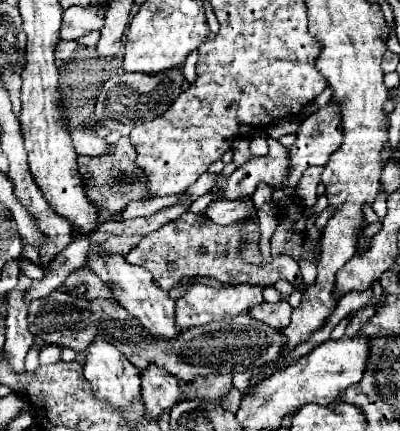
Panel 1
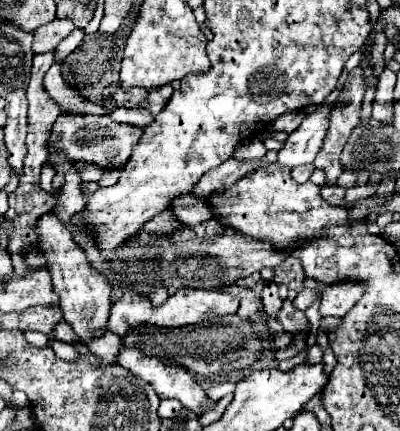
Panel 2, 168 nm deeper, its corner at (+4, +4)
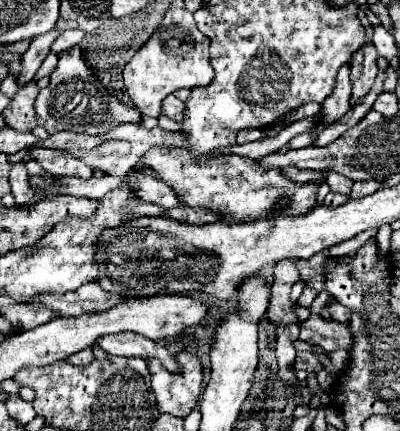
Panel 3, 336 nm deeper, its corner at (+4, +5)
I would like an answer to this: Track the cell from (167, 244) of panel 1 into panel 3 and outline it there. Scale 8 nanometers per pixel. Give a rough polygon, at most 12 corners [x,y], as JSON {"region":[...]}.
{"region":[[324,251],[310,259],[296,259],[306,287],[322,291]]}

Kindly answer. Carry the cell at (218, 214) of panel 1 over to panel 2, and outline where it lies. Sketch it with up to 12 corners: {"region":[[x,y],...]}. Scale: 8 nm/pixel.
{"region":[[188,196],[172,200],[174,216],[196,226],[214,218],[208,202]]}

